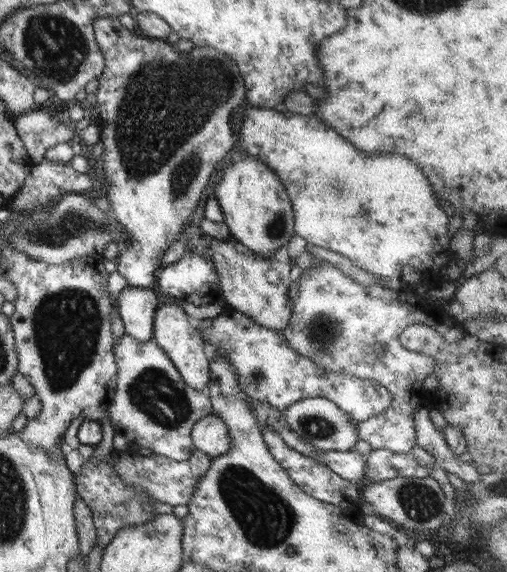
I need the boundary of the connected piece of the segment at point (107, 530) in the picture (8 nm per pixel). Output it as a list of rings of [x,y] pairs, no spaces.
[[[94,455],[87,460],[84,459],[75,479],[77,492],[92,512],[97,533],[95,545],[98,545],[102,550],[112,541],[120,529],[124,529],[128,525],[144,525],[157,515],[152,508],[152,504],[156,503],[156,500],[150,494],[146,494],[142,488],[128,486],[118,476],[118,472],[114,472],[110,459],[112,459],[112,455],[106,456],[106,460],[100,460]]]

